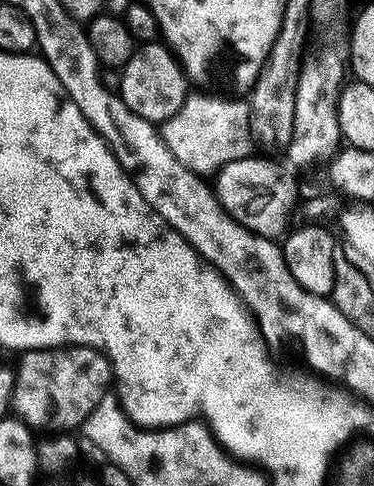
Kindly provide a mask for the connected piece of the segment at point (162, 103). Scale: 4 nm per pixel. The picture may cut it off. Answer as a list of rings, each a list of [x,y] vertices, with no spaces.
[[[161,41],[139,45],[128,60],[128,64],[121,67],[121,72],[120,102],[131,114],[161,124],[176,116],[176,112],[180,112],[180,108],[186,102],[188,93],[186,71],[183,70],[181,62],[174,57],[173,50]]]

